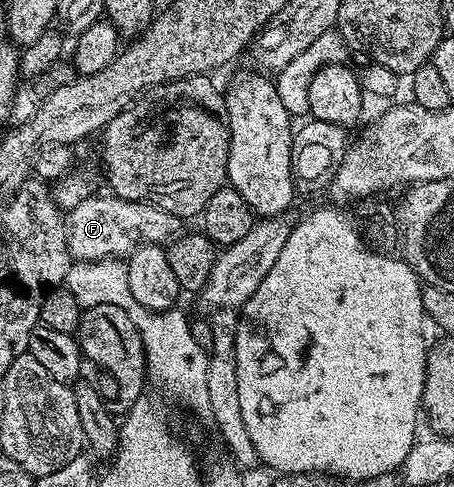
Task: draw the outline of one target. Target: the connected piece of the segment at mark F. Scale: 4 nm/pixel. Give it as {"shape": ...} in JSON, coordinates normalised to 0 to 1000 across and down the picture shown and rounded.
{"shape":[[[247,400],[222,402],[183,409],[163,429],[150,431],[143,446],[143,489],[152,526],[163,538],[231,530],[275,532],[313,499],[355,499],[401,476],[401,448],[372,441],[363,456],[355,456],[359,431],[346,421],[330,421],[324,413],[282,413]]]}

